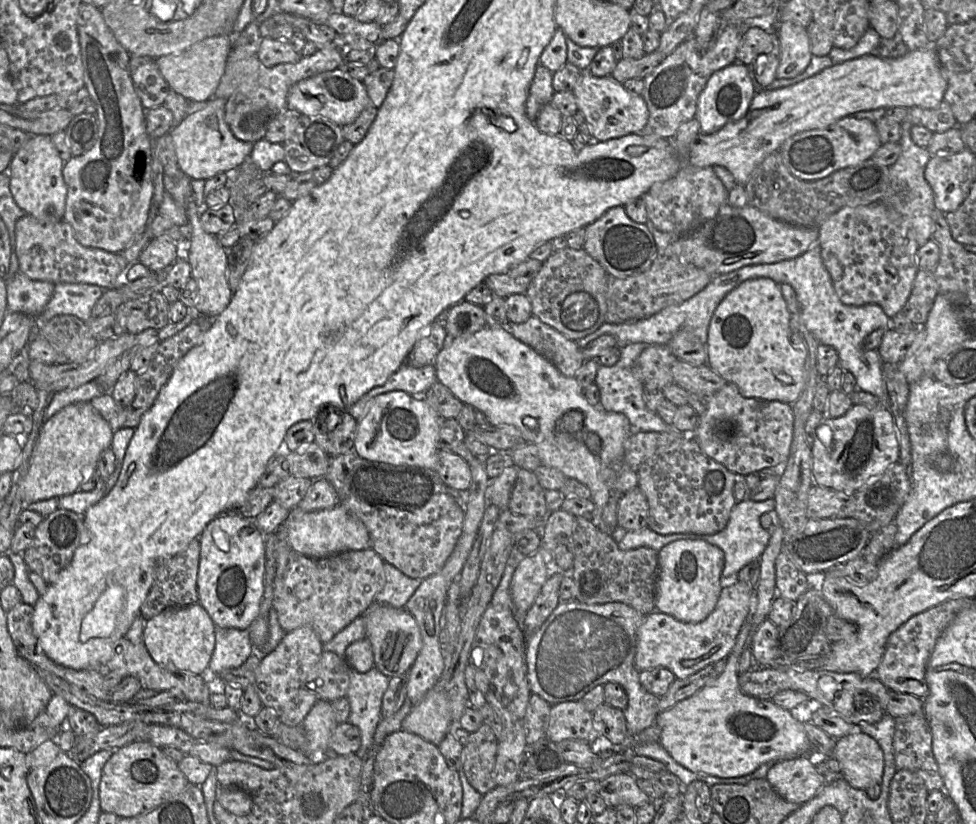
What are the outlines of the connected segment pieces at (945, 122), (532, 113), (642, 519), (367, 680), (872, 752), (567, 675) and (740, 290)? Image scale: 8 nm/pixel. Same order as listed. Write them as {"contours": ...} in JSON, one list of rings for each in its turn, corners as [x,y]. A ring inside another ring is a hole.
{"contours":[[[[944,100],[936,108],[914,107],[908,110],[907,117],[913,125],[923,126],[933,133],[945,132],[957,125],[950,105]]],[[[538,64],[531,82],[526,100],[526,114],[531,121],[535,121],[540,109],[549,103],[554,94],[553,73],[542,64]]],[[[637,486],[621,495],[617,507],[618,525],[626,531],[647,527],[649,505],[645,494]]],[[[350,667],[349,687],[346,697],[350,704],[348,721],[358,727],[361,746],[355,753],[364,758],[373,744],[374,734],[381,720],[383,695],[389,685],[389,678],[375,667],[359,673]]],[[[859,729],[836,740],[831,757],[839,762],[842,777],[852,787],[864,791],[881,785],[884,756],[877,741]]],[[[575,600],[559,603],[548,619],[532,634],[527,636],[526,664],[527,680],[532,694],[543,698],[551,705],[569,701],[580,701],[589,691],[599,685],[618,683],[628,696],[628,705],[622,710],[629,736],[636,736],[655,723],[659,713],[659,698],[642,686],[640,671],[635,667],[637,632],[645,616],[634,608],[621,603],[587,605]]],[[[767,277],[745,280],[724,297],[712,315],[706,342],[707,365],[728,384],[735,385],[746,398],[780,401],[792,405],[805,385],[807,350],[802,339],[791,330],[790,317],[791,313],[778,283]],[[778,373],[790,376],[792,383],[784,384],[777,378]]]]}

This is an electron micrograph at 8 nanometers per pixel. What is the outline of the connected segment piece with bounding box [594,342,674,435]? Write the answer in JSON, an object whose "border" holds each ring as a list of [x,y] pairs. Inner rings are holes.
{"border":[[[633,343],[621,348],[619,361],[613,366],[600,365],[596,374],[595,384],[600,391],[600,403],[607,412],[621,413],[630,422],[630,433],[632,435],[640,432],[666,432],[674,429],[673,426],[666,424],[657,413],[651,412],[643,399],[642,380],[638,379],[633,368],[641,352],[650,344]]]}

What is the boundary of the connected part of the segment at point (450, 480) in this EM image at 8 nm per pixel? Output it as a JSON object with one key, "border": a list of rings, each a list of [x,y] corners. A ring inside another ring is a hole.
{"border":[[[439,450],[437,473],[447,487],[463,493],[469,489],[472,479],[470,465],[458,454]]]}

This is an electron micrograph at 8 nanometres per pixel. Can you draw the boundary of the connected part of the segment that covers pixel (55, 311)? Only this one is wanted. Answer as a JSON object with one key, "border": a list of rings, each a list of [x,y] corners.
{"border":[[[58,283],[54,285],[51,299],[43,312],[35,318],[35,325],[42,326],[50,319],[58,315],[72,315],[86,322],[92,309],[104,294],[104,289],[93,284]]]}

